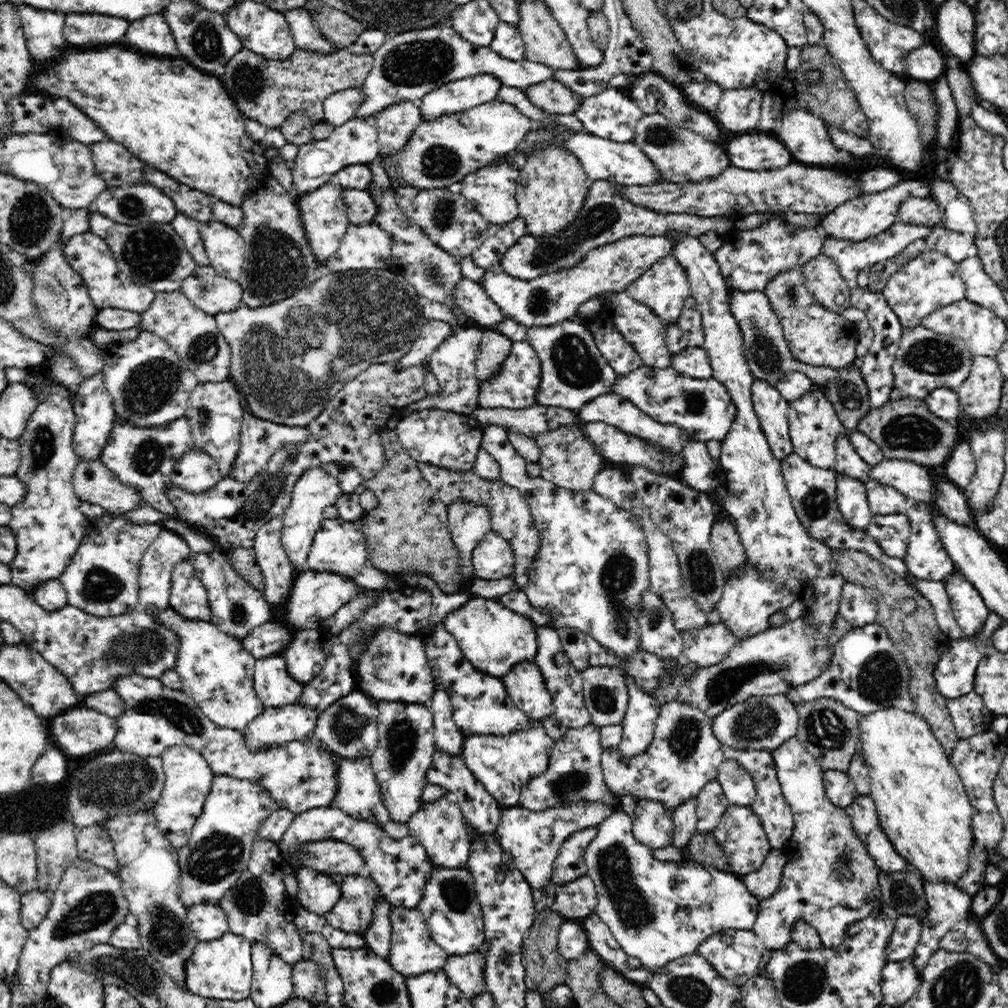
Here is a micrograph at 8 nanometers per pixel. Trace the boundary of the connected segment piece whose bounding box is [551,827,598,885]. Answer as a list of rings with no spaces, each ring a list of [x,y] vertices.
[[[596,827],[585,828],[570,835],[562,843],[554,863],[551,876],[552,882],[563,885],[587,874],[585,850],[590,841],[594,840],[597,832]]]

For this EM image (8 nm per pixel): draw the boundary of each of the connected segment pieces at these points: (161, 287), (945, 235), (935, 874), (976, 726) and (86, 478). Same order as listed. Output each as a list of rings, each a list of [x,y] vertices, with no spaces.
[[[92,210],[89,225],[89,231],[101,236],[111,248],[119,269],[134,282],[149,286],[156,292],[179,290],[182,281],[194,273],[198,266],[170,223],[146,222],[130,226],[114,222]]]
[[[944,226],[934,227],[925,241],[928,249],[949,256],[956,263],[975,253],[974,236],[960,234]]]
[[[890,708],[876,710],[870,712],[866,716],[860,715],[860,738],[859,738],[859,754],[864,757],[864,762],[869,768],[870,792],[869,795],[874,799],[878,818],[882,830],[886,833],[887,839],[894,845],[894,850],[903,856],[910,864],[911,870],[921,874],[923,882],[947,882],[948,884],[958,884],[962,875],[968,868],[970,862],[969,852],[973,844],[973,828],[972,828],[972,813],[973,806],[970,802],[970,797],[967,795],[964,784],[962,783],[961,776],[956,772],[954,765],[951,764],[949,756],[940,741],[933,735],[930,725],[919,715],[914,712],[906,712],[900,708]]]
[[[973,690],[958,698],[946,699],[946,708],[949,710],[957,735],[962,739],[979,732],[990,731],[990,724],[996,717],[986,708],[980,695]]]
[[[99,458],[78,460],[72,485],[81,502],[100,505],[112,515],[124,515],[147,505],[134,487],[118,480]]]

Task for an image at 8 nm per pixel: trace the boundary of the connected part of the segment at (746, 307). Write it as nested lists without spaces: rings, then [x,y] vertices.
[[[732,288],[730,298],[731,312],[741,328],[747,365],[754,380],[765,380],[768,384],[775,386],[788,372],[800,369],[810,380],[815,382],[816,387],[821,387],[840,374],[840,369],[823,366],[815,367],[798,362],[786,342],[780,319],[774,313],[768,297],[763,292],[742,292]]]

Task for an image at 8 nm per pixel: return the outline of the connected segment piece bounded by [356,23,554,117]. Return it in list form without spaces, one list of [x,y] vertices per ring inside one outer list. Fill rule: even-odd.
[[[450,24],[439,25],[425,30],[414,30],[396,34],[390,37],[378,48],[373,55],[374,66],[366,77],[364,85],[359,88],[363,100],[360,109],[356,110],[356,117],[369,117],[378,114],[381,110],[386,109],[392,104],[403,101],[419,102],[436,88],[441,88],[446,84],[460,79],[468,79],[478,75],[492,75],[499,78],[502,85],[514,87],[525,91],[532,84],[540,84],[545,82],[554,75],[554,69],[540,63],[534,63],[525,60],[505,60],[490,47],[476,46],[462,39],[450,26]]]

